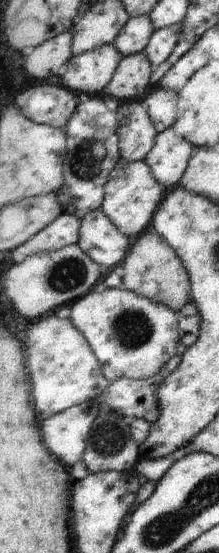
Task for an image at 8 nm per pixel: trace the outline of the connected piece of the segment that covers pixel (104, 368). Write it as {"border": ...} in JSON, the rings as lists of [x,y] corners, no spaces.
{"border":[[[115,287],[101,293],[91,291],[73,302],[71,309],[69,319],[87,339],[103,376],[110,383],[123,377],[146,379],[155,376],[181,343],[176,313],[129,289]]]}

